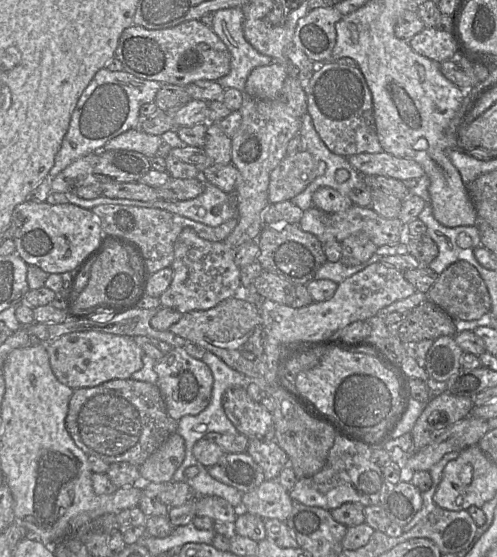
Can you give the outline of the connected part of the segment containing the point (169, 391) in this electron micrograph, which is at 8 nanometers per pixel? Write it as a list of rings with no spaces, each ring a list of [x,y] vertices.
[[[184,347],[172,348],[156,361],[157,387],[165,402],[168,415],[178,421],[185,415],[197,415],[211,400],[213,376],[210,368],[200,359],[191,357]]]

